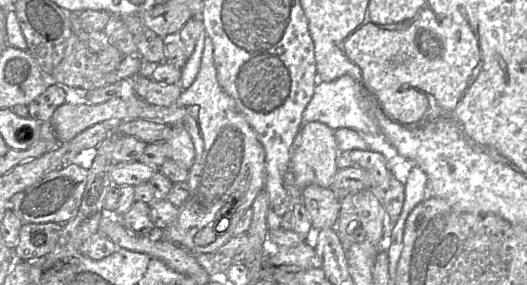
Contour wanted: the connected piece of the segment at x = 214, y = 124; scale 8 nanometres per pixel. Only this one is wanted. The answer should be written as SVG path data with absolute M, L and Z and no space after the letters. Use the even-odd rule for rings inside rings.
M206 36L199 72L192 85L169 106L150 104L137 95L115 98L101 104L59 106L50 126L59 143L72 140L85 129L111 119L145 119L172 127L184 127L193 142L195 161L189 169L189 196L179 207L176 222L163 230L164 239L192 254L212 253L233 238L239 220L264 190L265 151L234 100L222 89L214 63L214 46Z

